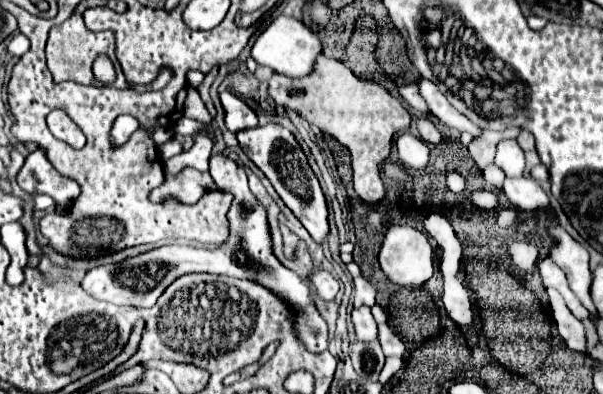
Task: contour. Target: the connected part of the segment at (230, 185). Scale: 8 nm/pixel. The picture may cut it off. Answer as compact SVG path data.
M217 155L211 159L211 177L219 191L233 193L233 205L229 209L229 223L231 223L231 235L229 239L209 251L209 249L197 249L197 247L179 247L179 245L167 245L159 247L147 253L141 253L137 257L129 257L121 263L107 263L97 265L95 269L87 271L85 279L81 281L81 287L99 301L109 301L115 305L133 305L133 307L153 307L155 301L161 297L167 285L171 285L177 277L183 273L219 273L219 275L231 275L239 279L251 279L255 283L261 283L263 287L269 287L277 295L285 297L285 301L295 309L297 313L297 333L301 343L313 353L321 353L327 349L327 323L315 309L315 303L309 295L309 285L283 267L277 257L271 251L271 235L267 225L267 211L263 205L255 199L255 195L247 187L247 175L245 169L235 161L227 159L224 155Z

